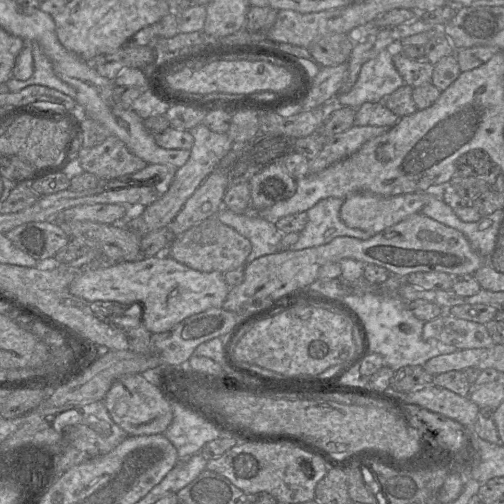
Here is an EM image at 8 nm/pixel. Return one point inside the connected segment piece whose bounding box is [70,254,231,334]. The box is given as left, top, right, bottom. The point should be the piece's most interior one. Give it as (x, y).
(168, 292)

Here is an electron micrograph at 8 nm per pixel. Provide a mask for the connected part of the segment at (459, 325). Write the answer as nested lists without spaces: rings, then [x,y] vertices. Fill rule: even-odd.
[[[446,311],[424,324],[423,338],[437,339],[458,350],[492,347],[495,344],[485,324],[459,319]]]

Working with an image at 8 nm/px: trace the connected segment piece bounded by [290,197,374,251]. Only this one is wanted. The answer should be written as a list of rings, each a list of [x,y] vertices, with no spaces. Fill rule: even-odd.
[[[328,197],[319,201],[306,213],[308,221],[300,232],[299,240],[290,250],[300,251],[330,243],[337,237],[353,237],[360,240],[369,240],[374,234],[350,228],[341,220],[340,209],[344,199]]]

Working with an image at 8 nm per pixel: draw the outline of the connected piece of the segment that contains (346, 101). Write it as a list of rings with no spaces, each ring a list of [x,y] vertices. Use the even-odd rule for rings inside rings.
[[[387,48],[364,63],[351,90],[339,93],[332,105],[357,109],[364,103],[382,102],[403,86],[404,80],[393,63],[394,53],[395,48]]]

